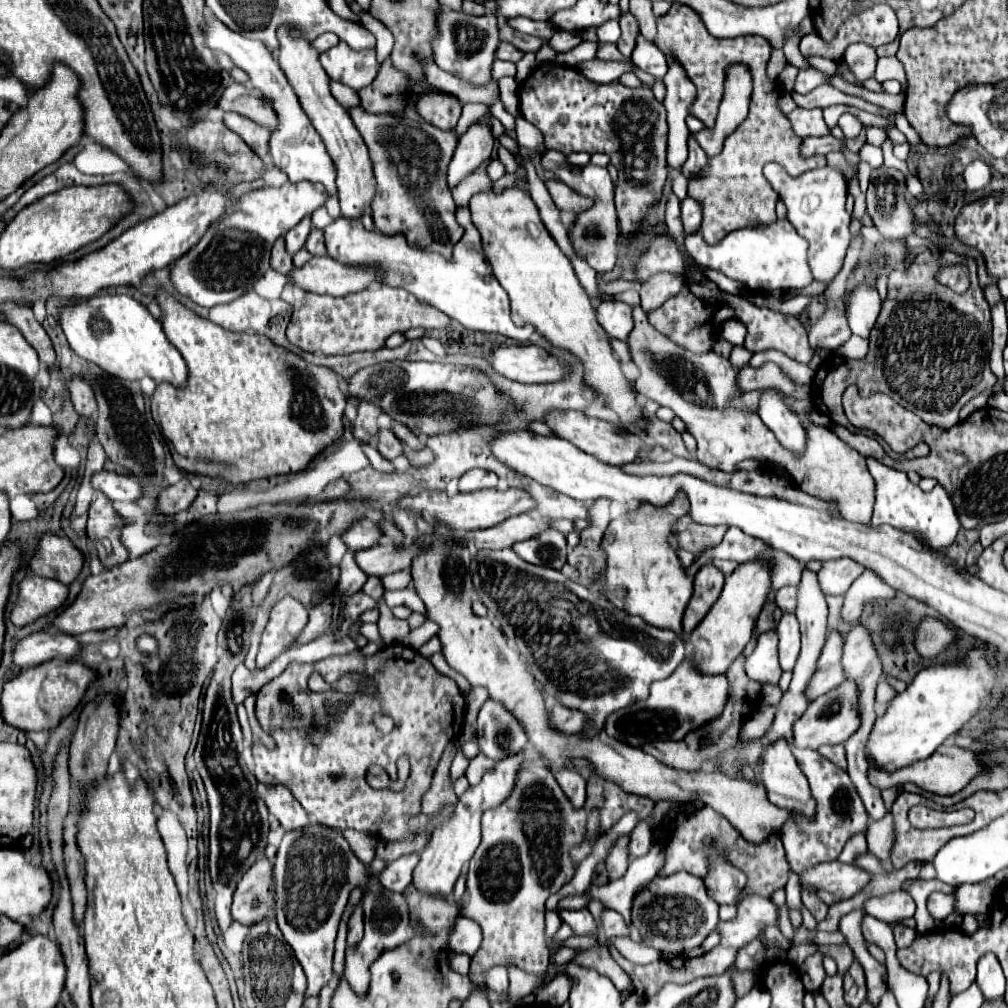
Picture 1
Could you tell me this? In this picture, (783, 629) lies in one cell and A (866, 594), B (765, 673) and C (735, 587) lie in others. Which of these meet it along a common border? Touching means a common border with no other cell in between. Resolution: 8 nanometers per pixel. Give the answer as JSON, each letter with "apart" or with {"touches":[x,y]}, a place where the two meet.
{"A":"apart","B":{"touches":[777,651]},"C":"apart"}

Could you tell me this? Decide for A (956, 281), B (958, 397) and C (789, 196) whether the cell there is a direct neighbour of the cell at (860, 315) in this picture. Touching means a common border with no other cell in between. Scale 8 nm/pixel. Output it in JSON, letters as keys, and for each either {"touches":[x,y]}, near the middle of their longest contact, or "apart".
{"A":"apart","B":{"touches":[876,320]},"C":"apart"}

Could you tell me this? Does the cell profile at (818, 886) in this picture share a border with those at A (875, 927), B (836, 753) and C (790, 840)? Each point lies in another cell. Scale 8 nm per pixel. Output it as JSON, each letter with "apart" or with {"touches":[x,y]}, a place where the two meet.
{"A":"apart","B":"apart","C":{"touches":[817,864]}}

